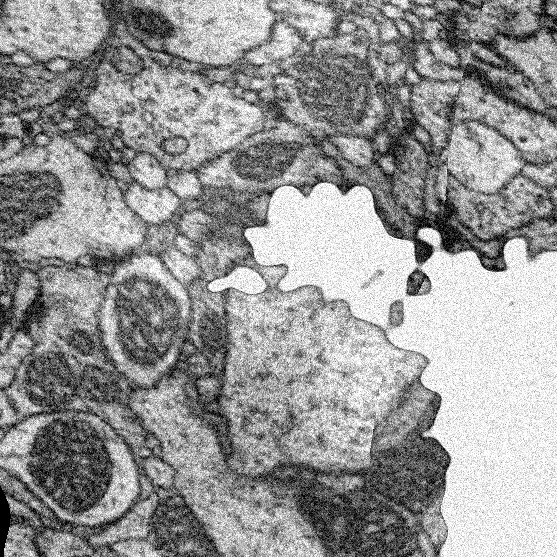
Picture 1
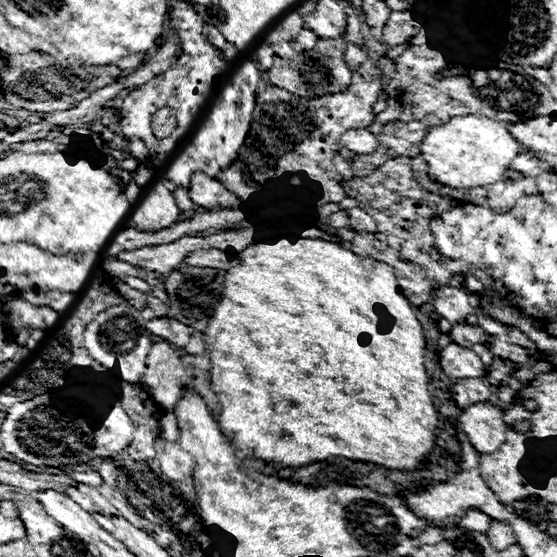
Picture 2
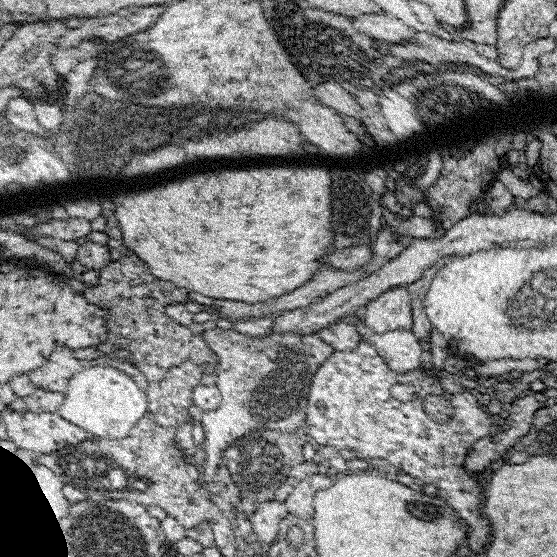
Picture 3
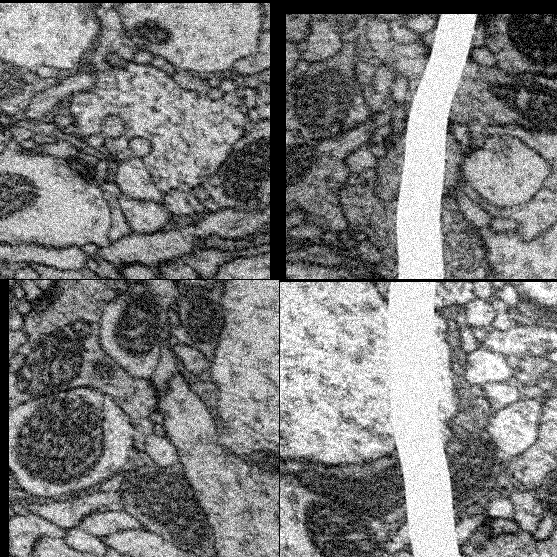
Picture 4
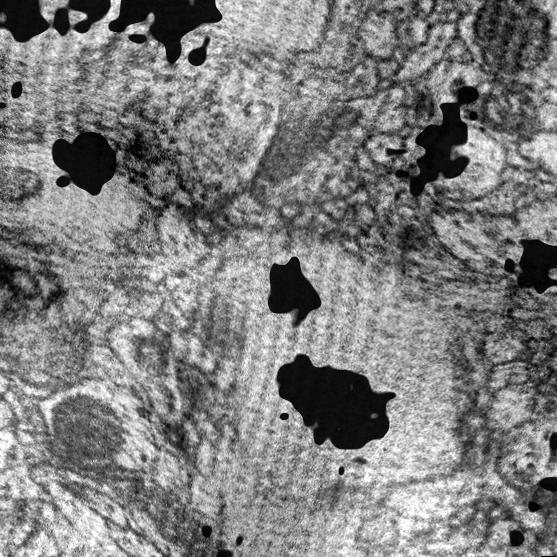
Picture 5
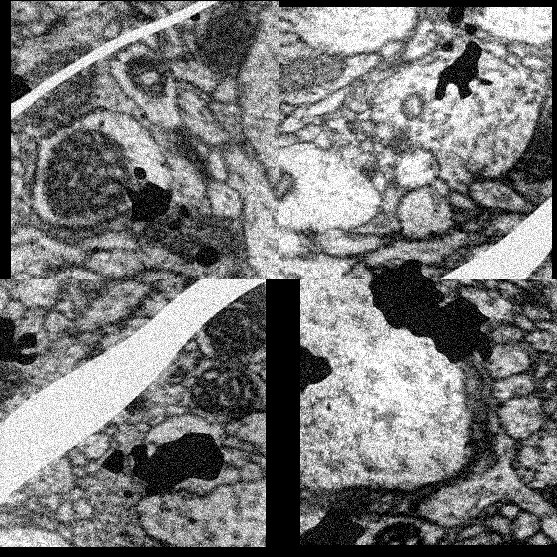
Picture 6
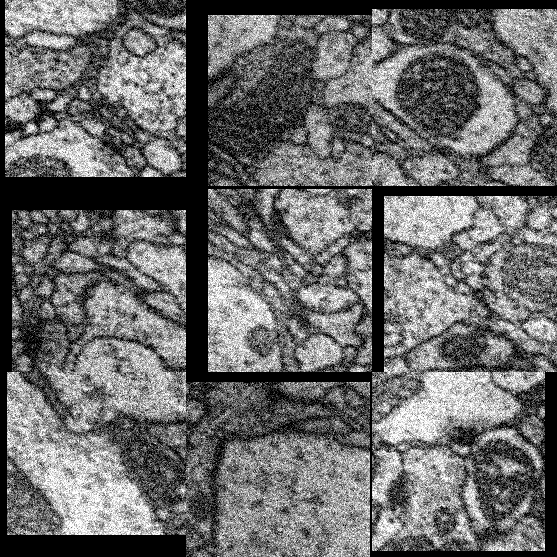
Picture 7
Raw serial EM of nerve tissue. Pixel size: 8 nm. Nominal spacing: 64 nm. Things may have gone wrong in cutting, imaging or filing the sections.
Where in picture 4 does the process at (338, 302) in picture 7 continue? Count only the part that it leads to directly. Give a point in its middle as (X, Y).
(479, 313)

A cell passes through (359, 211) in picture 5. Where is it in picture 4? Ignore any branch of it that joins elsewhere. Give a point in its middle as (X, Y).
(369, 253)

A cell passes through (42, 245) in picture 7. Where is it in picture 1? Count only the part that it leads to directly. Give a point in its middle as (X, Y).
(390, 52)

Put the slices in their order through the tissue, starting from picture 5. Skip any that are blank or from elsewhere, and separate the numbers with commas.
5, 6, 2, 3, 4, 1, 7

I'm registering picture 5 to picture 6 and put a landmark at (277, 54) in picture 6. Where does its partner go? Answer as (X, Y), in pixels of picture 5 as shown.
(270, 339)

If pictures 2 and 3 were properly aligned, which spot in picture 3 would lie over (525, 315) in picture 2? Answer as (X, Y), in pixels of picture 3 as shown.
(25, 258)

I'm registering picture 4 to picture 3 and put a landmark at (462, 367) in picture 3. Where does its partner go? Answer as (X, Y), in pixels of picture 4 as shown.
(81, 158)

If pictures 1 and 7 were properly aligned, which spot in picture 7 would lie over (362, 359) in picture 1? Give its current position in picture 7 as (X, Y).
(217, 358)

